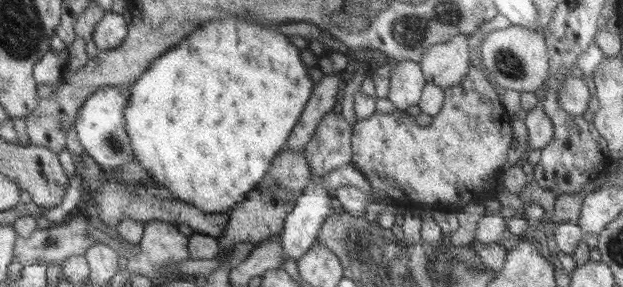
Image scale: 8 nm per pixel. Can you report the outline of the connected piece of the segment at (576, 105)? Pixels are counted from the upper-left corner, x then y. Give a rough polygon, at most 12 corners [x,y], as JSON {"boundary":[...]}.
{"boundary":[[567,76],[559,87],[559,104],[582,116],[591,101],[583,78]]}

